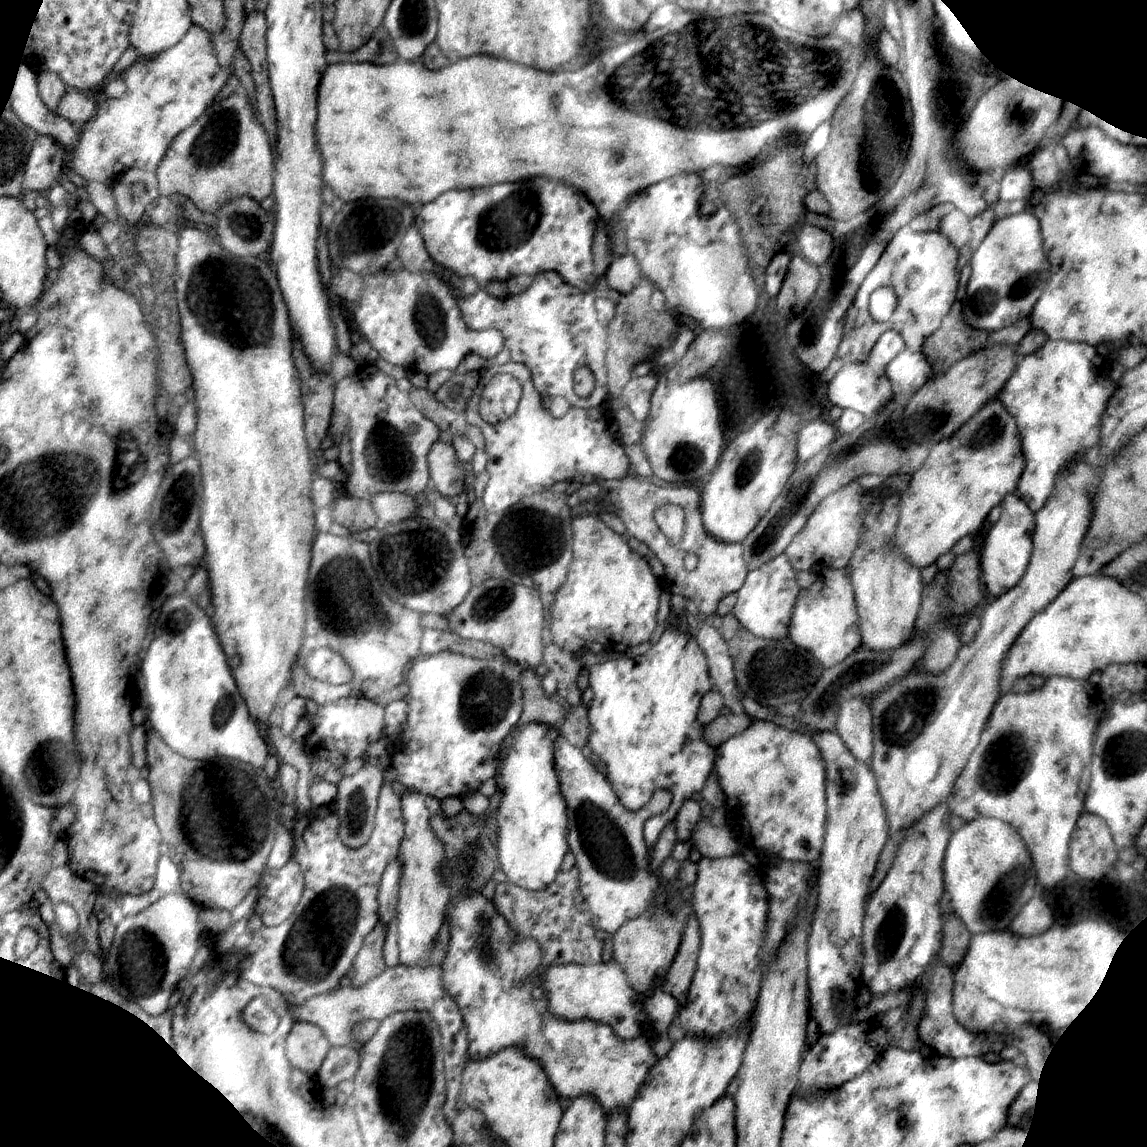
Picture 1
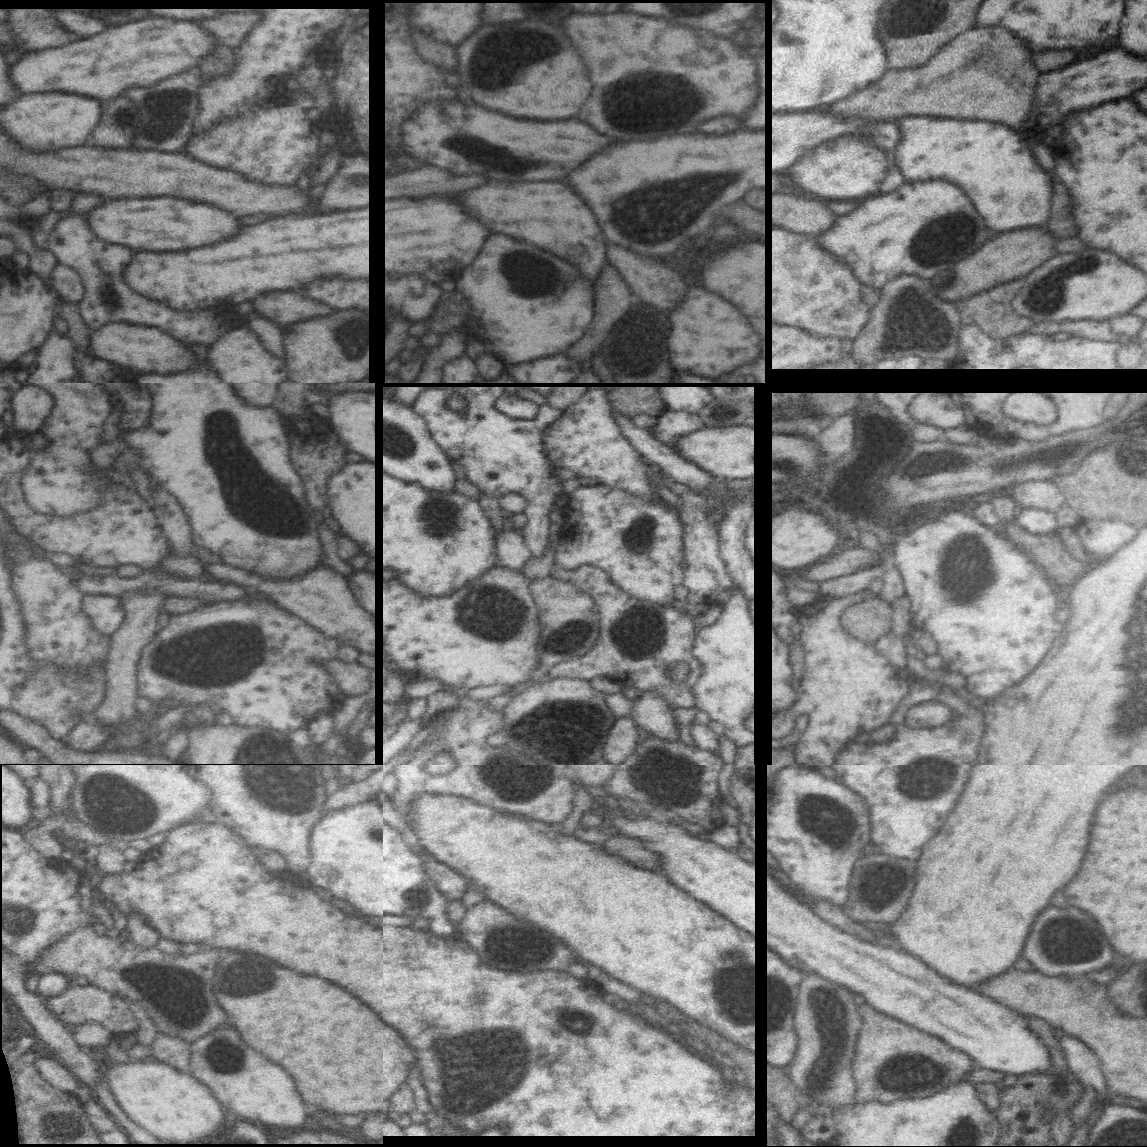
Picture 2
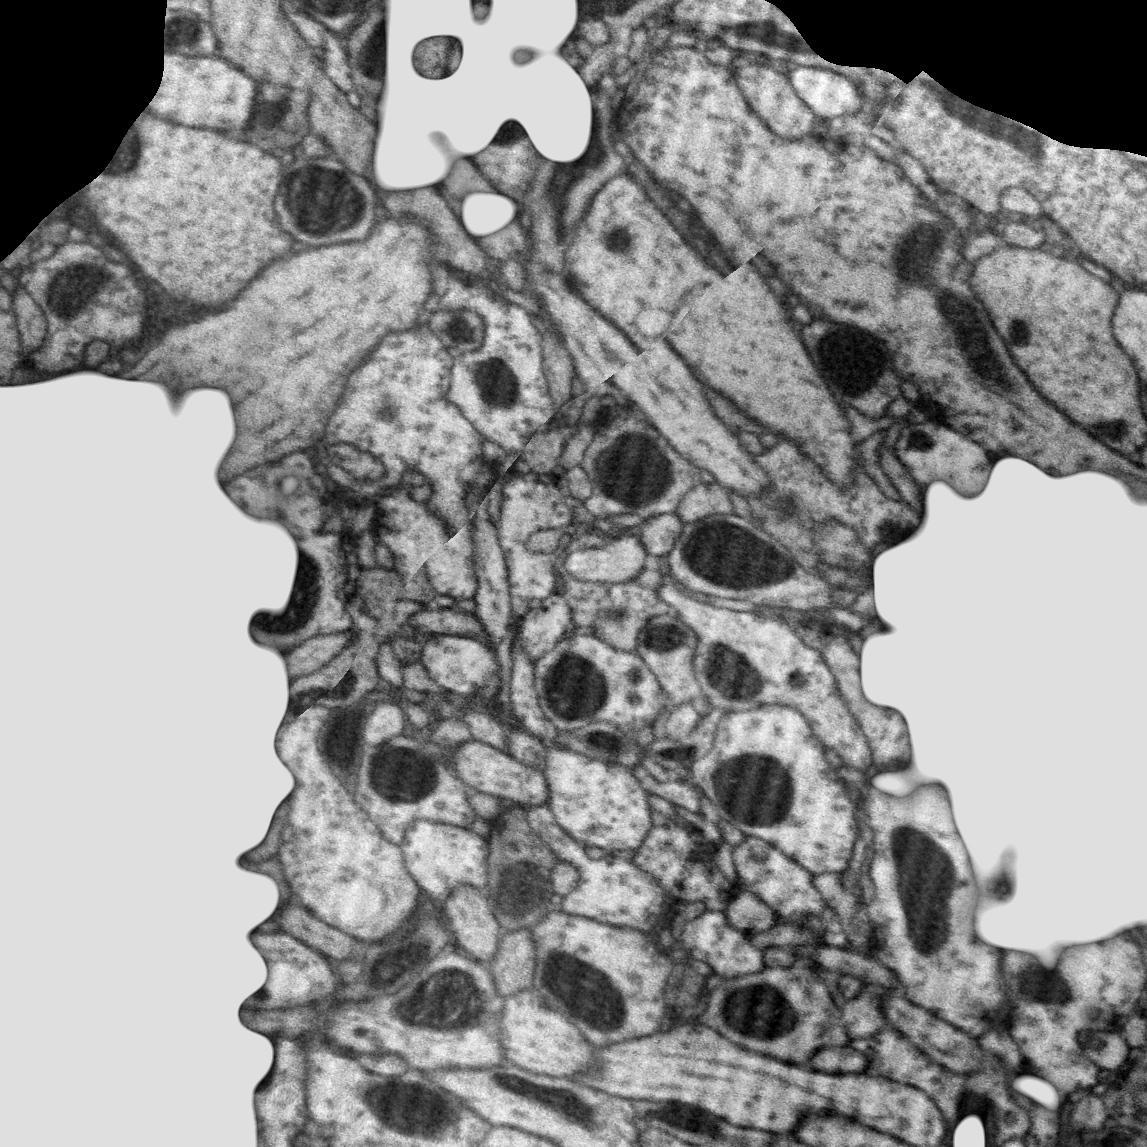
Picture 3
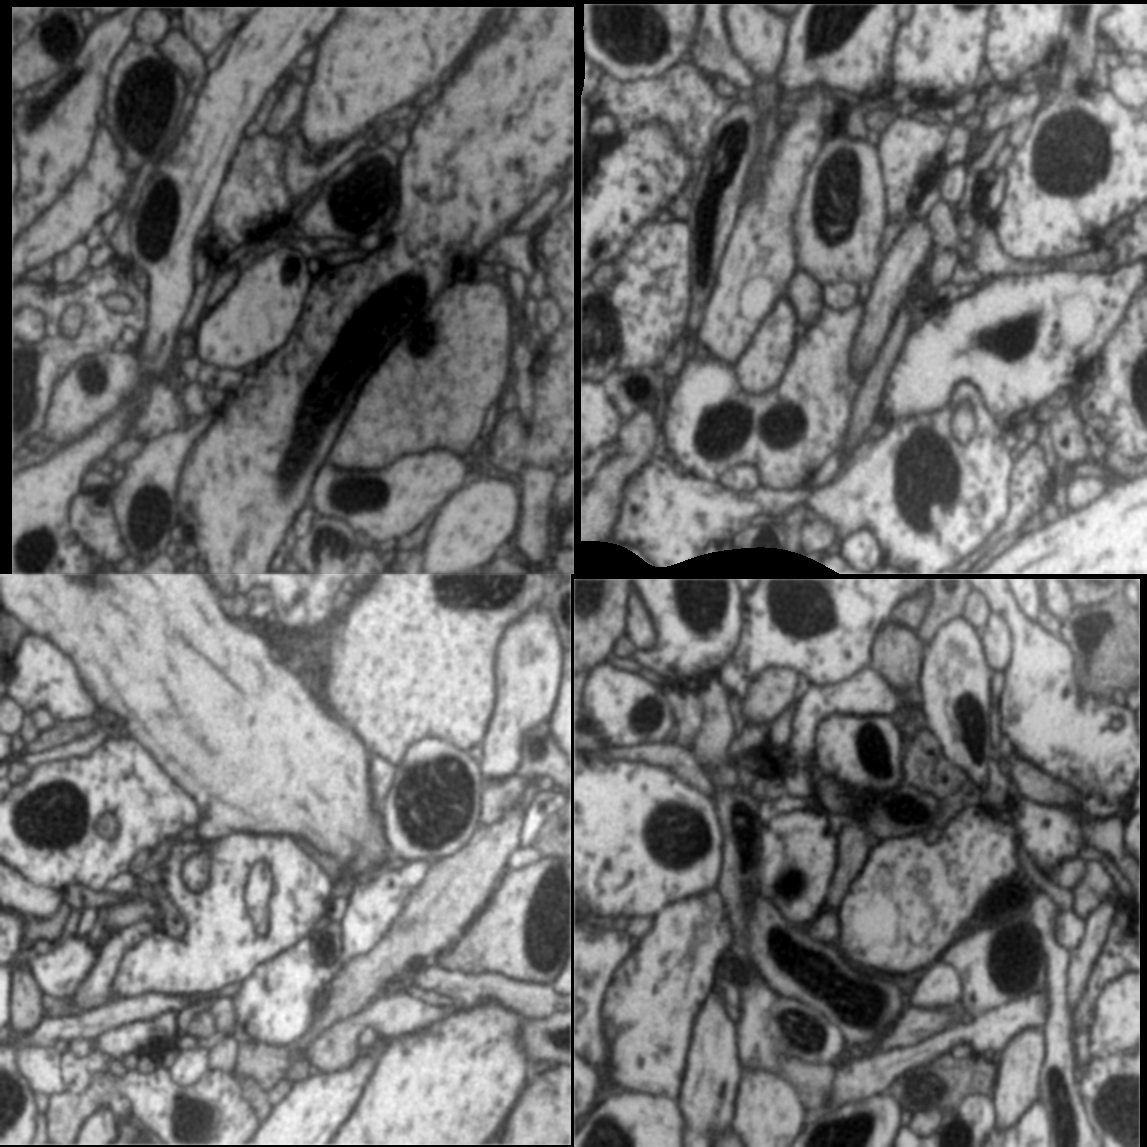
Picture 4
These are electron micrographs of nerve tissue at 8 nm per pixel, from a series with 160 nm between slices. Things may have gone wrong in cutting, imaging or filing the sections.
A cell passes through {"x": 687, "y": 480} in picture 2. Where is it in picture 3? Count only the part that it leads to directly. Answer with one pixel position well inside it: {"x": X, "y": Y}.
{"x": 484, "y": 728}

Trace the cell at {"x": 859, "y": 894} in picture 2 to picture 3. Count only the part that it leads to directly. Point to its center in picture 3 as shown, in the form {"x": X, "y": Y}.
{"x": 462, "y": 330}

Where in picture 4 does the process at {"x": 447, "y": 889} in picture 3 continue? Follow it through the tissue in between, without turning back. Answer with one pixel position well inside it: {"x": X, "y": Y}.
{"x": 941, "y": 986}

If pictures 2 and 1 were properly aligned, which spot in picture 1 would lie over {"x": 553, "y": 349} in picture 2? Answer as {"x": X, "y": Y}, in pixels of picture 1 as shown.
{"x": 742, "y": 745}

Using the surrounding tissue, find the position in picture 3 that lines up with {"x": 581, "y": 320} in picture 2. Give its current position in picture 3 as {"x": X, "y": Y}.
{"x": 565, "y": 934}

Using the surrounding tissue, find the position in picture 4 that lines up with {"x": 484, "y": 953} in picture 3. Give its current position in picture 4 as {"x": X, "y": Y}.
{"x": 844, "y": 1066}

